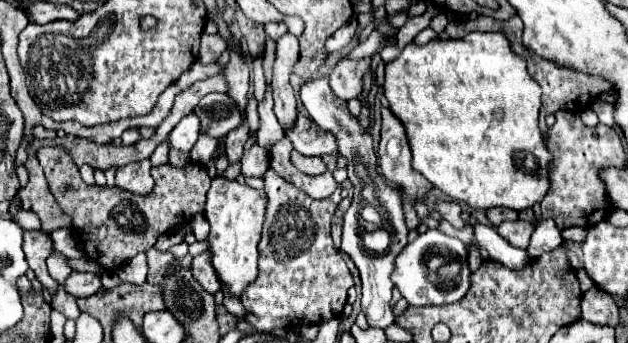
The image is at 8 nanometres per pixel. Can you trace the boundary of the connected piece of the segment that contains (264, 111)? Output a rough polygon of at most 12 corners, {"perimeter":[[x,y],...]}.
{"perimeter":[[271,88],[259,104],[257,144],[271,150],[285,136],[273,112]]}

